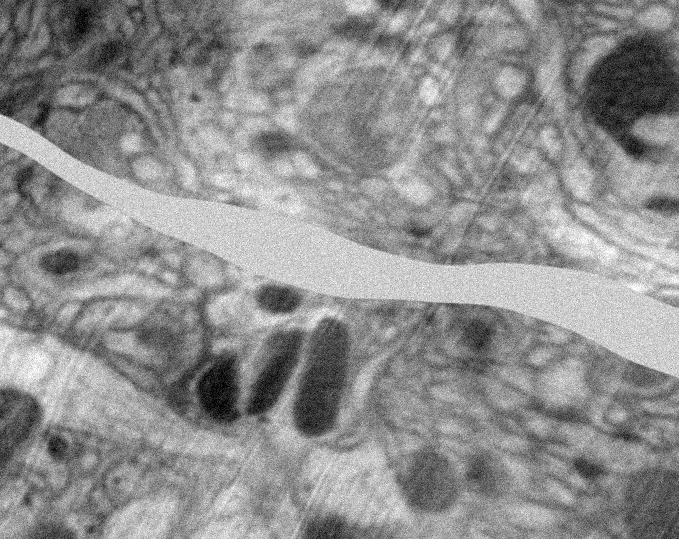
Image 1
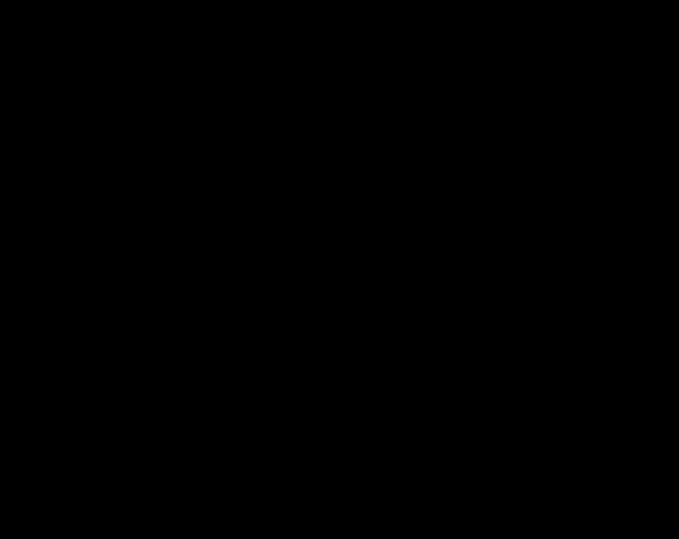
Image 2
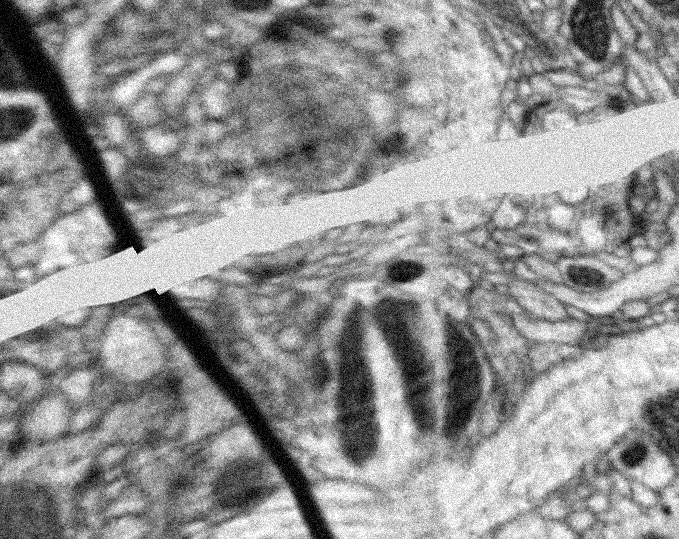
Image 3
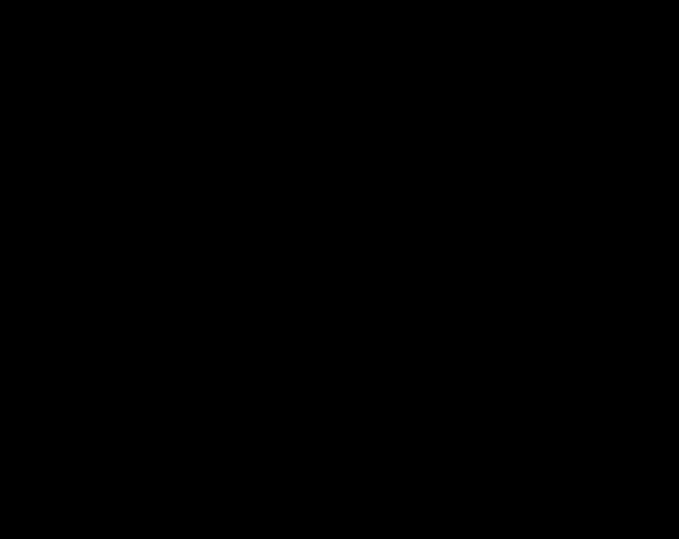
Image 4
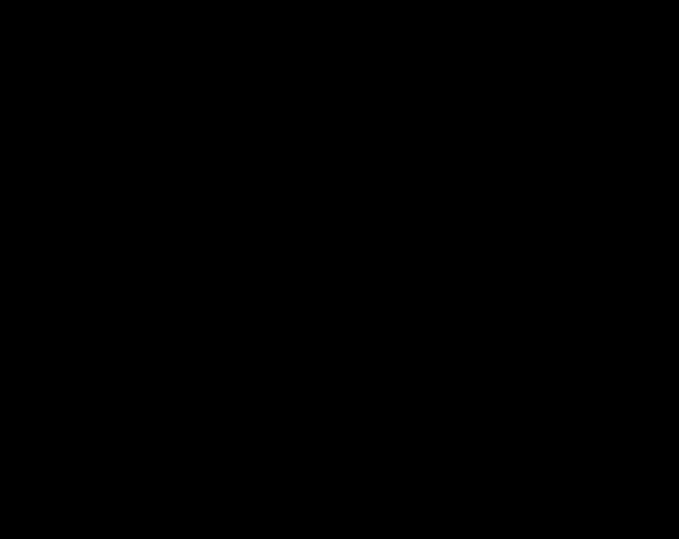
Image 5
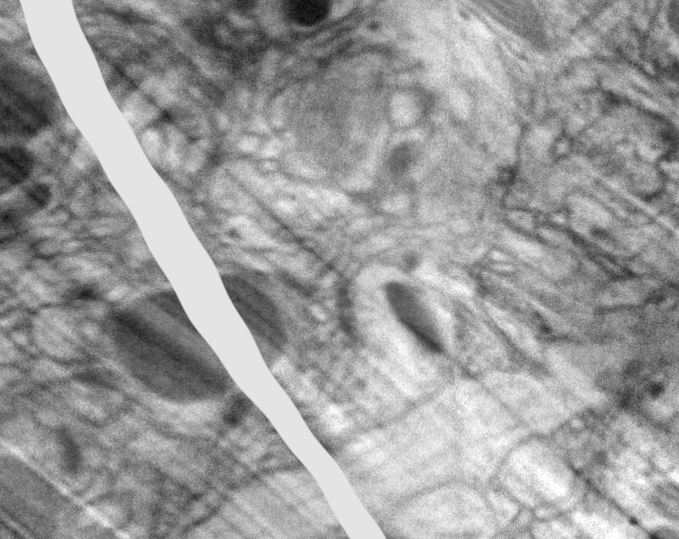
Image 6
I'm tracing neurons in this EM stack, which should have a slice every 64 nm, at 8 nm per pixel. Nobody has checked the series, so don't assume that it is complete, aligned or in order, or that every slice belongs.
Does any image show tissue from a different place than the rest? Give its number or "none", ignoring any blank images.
none

